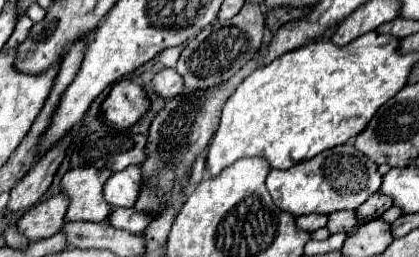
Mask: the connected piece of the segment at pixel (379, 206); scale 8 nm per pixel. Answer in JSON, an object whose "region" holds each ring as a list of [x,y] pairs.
{"region":[[[374,193],[362,207],[356,209],[356,215],[358,215],[358,221],[364,225],[364,223],[380,217],[380,215],[382,215],[386,209],[390,209],[390,207],[392,207],[390,199],[384,199],[382,195]]]}

